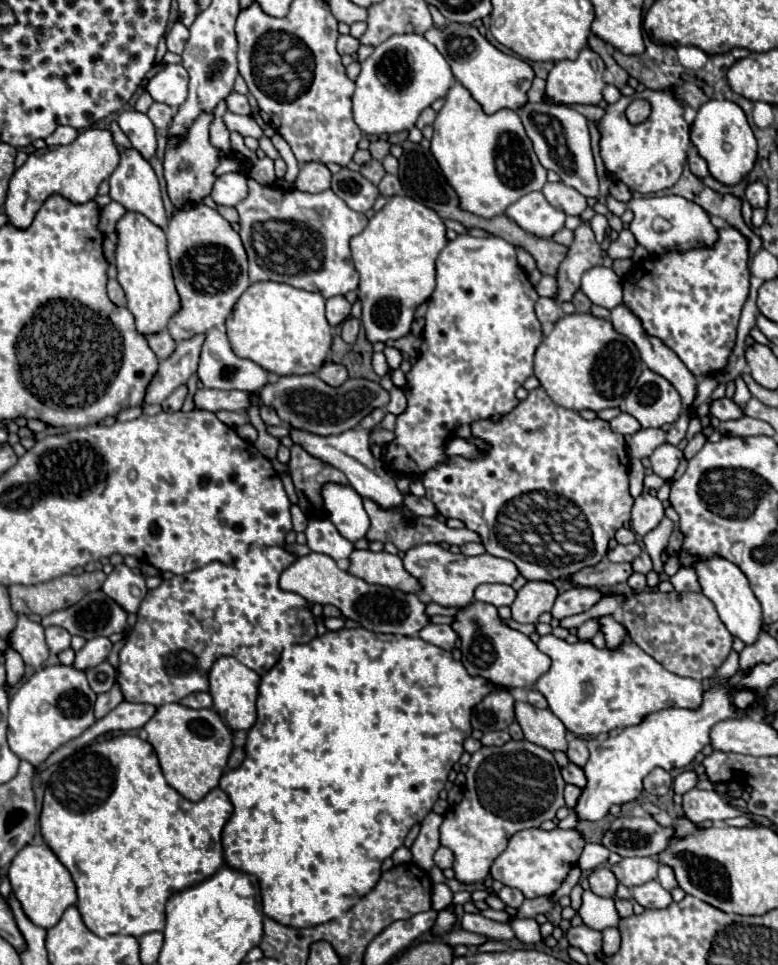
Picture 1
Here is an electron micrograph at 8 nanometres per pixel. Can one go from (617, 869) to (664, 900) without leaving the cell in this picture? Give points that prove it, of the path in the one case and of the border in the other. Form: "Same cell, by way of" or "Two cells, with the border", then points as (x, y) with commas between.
Two cells, with the border (630, 890), (633, 889), (635, 886), (640, 886), (641, 884), (645, 884), (645, 882), (650, 882), (651, 880), (657, 879)

